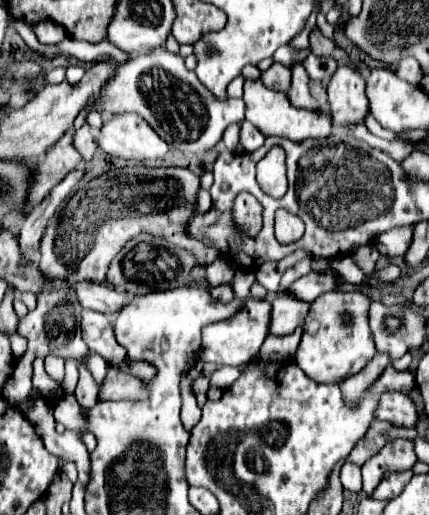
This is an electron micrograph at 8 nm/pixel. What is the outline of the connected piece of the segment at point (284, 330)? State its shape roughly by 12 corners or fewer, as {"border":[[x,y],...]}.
{"border":[[291,293],[273,299],[271,333],[293,333],[307,317],[309,303]]}

